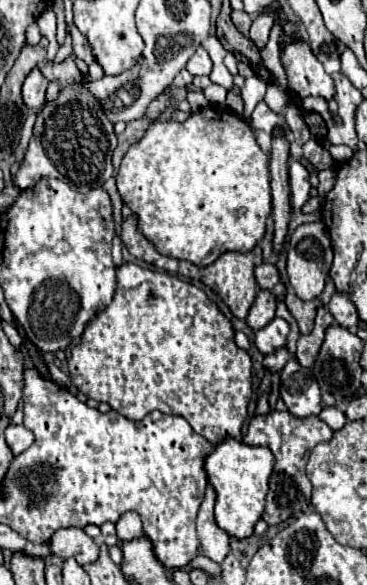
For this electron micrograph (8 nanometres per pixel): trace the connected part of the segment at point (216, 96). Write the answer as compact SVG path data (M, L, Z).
M210 85L210 87L204 91L208 103L214 103L214 105L220 105L220 103L226 99L226 93L228 93L228 91L226 91L224 87L220 87L220 85Z

